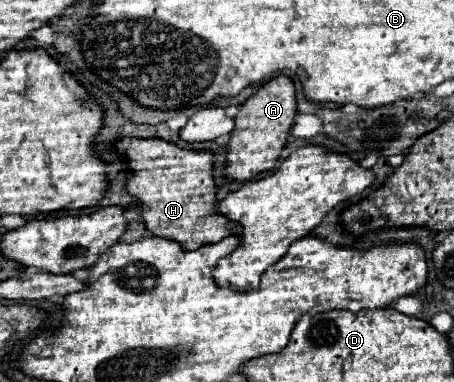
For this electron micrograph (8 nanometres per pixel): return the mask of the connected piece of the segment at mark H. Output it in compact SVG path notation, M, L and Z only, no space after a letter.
M120 138L114 144L118 154L124 154L128 176L126 176L126 192L140 204L142 222L148 232L154 236L162 236L166 240L176 240L184 250L198 250L204 244L216 244L226 236L236 236L240 232L240 224L228 220L222 214L216 214L216 186L212 178L212 154L178 148L160 138Z

